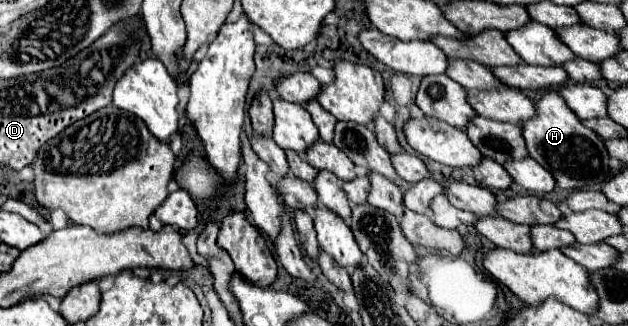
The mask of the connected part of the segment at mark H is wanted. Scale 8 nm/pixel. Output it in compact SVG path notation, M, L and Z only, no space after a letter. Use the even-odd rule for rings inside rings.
M546 90L540 100L534 102L534 106L536 114L520 124L530 158L534 158L548 172L552 172L558 188L600 190L602 184L612 176L608 166L610 156L604 148L602 138L594 130L588 130L578 122L576 114L566 106L566 102L562 100L562 96L556 94L556 90Z

